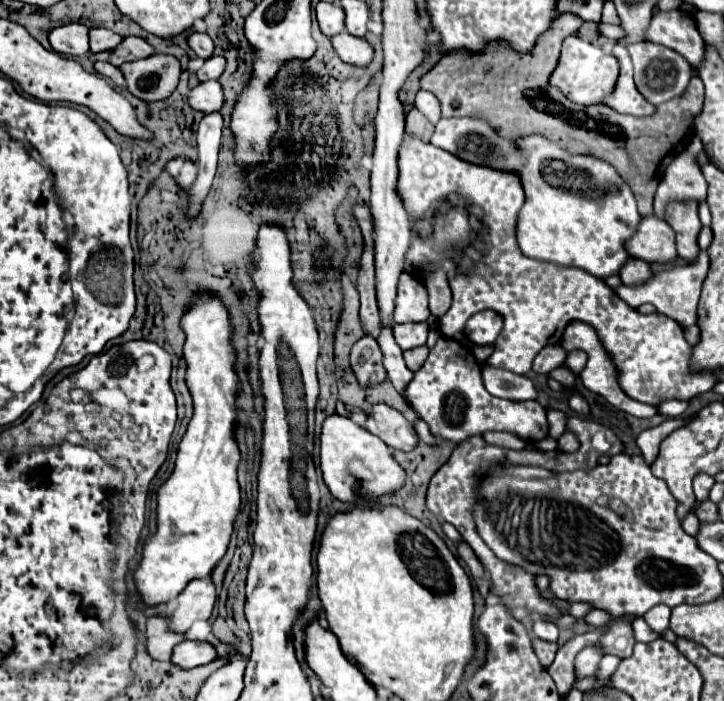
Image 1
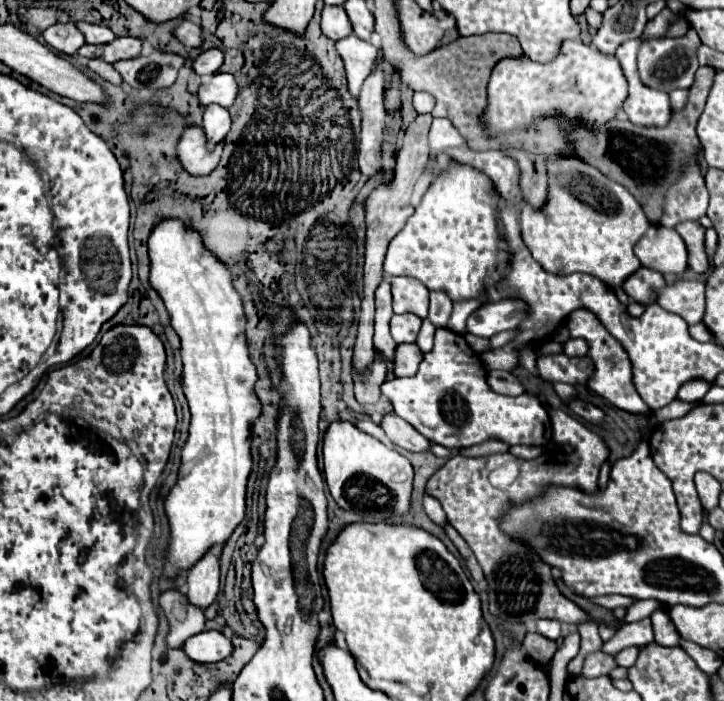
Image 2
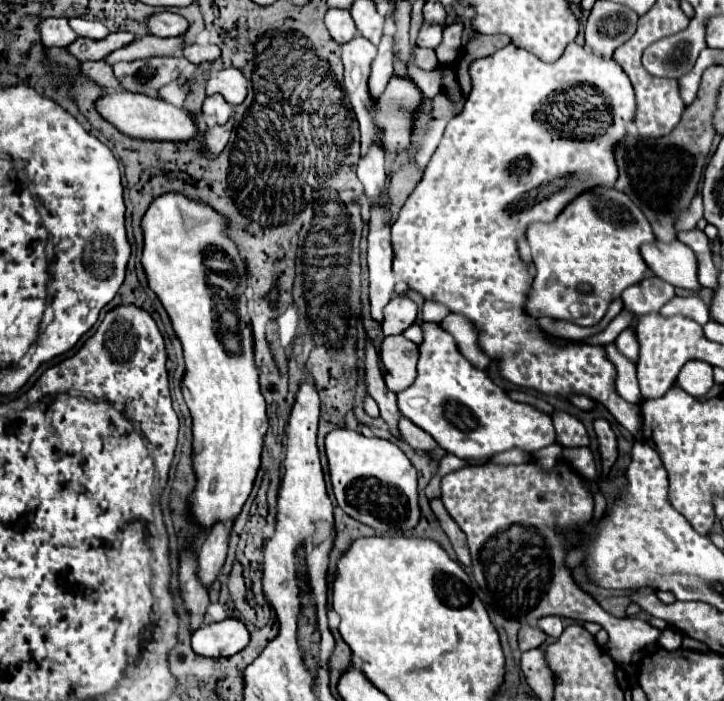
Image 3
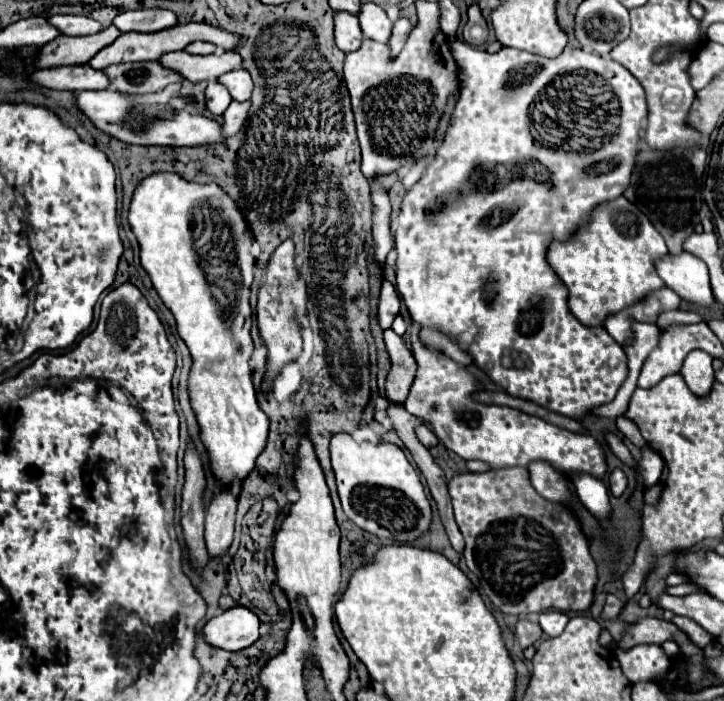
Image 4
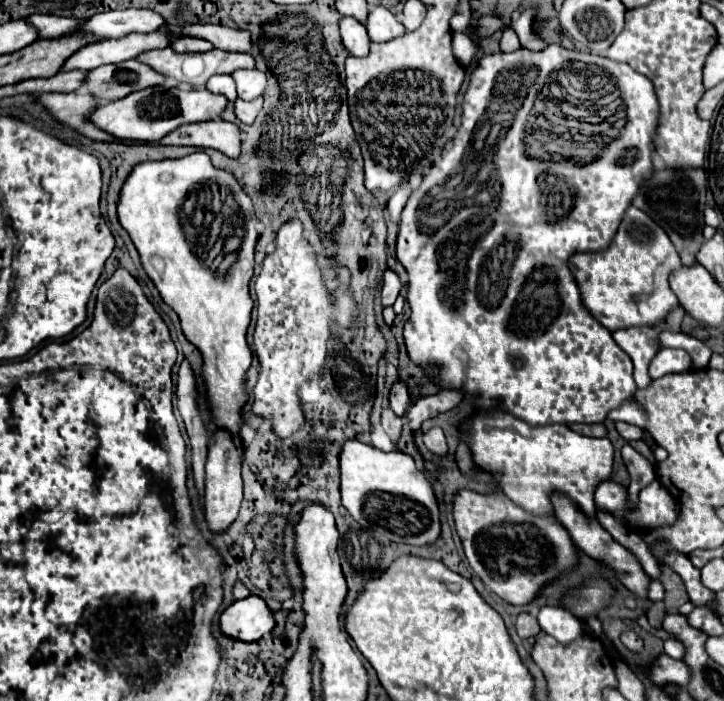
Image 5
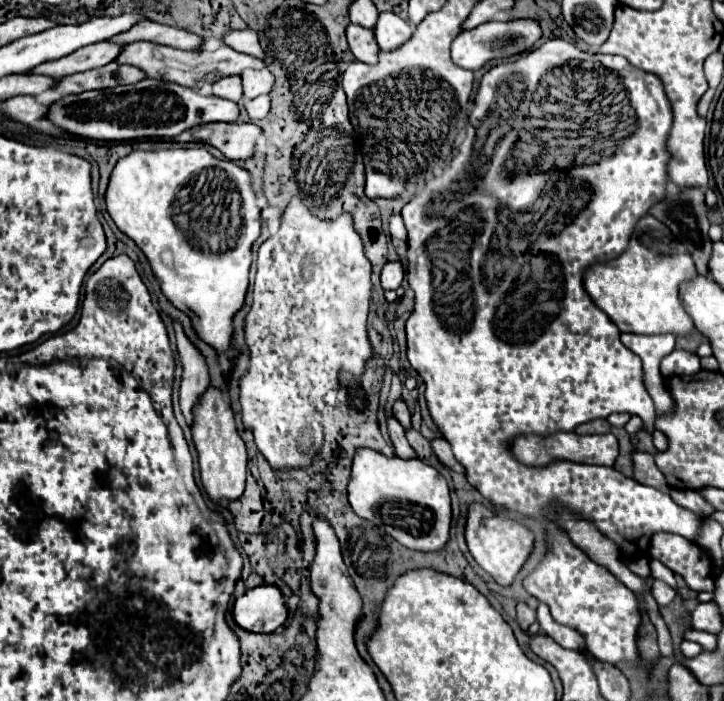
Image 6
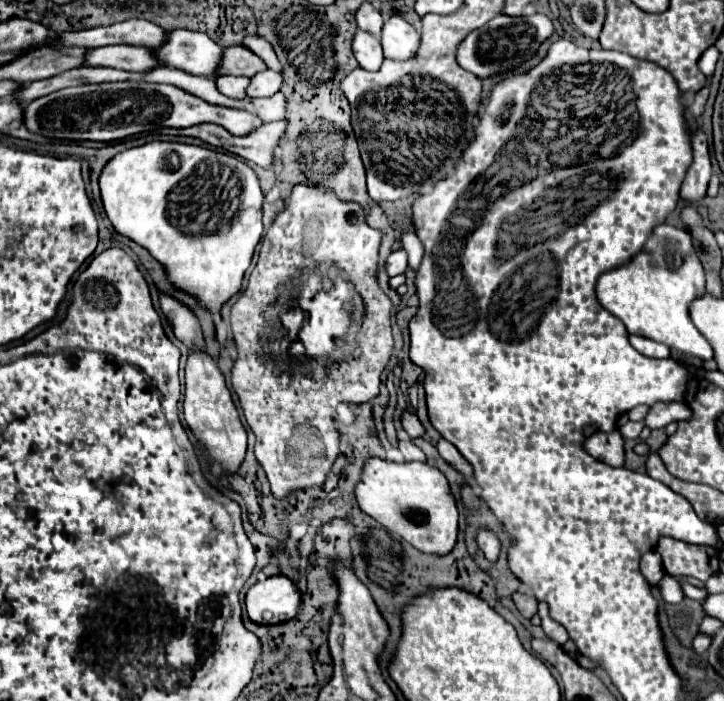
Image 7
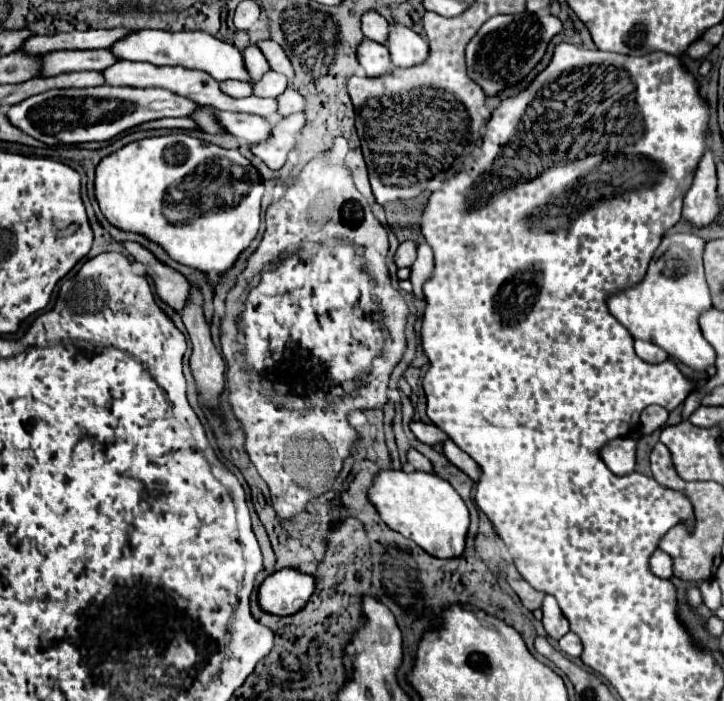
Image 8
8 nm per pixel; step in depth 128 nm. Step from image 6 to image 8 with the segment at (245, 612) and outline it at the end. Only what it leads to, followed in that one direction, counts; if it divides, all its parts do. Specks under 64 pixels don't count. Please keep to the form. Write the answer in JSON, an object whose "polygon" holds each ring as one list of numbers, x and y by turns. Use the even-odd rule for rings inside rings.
{"polygon":[[282,568,262,582,258,602,270,614,290,616,304,608,314,590,316,578,312,574,298,568]]}

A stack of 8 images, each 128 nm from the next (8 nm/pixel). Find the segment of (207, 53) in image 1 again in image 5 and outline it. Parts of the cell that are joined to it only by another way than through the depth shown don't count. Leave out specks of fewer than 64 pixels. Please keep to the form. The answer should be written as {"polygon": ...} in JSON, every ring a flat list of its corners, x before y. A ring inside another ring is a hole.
{"polygon":[[120,10,120,12,102,12,90,16,80,24,80,34,94,34,98,38,118,38,134,32,156,32,164,24,164,18,152,10]]}

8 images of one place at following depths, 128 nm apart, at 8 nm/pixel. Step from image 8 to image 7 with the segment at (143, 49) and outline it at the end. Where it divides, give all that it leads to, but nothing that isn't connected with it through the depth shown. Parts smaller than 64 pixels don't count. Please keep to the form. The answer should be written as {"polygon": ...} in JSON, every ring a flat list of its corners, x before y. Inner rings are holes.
{"polygon":[[172,30,168,32,168,40,152,50,160,66,172,66,208,78,218,76,222,52,224,48,218,48,208,34,194,30]]}

